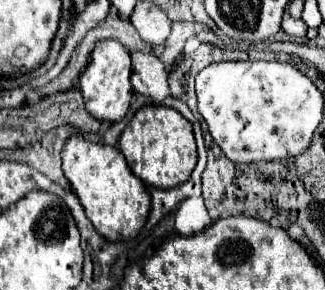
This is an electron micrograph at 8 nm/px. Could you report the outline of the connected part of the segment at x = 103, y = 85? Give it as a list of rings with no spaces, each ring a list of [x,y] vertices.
[[[117,40],[97,42],[95,50],[91,52],[89,66],[79,78],[81,94],[85,98],[85,106],[97,120],[117,122],[127,114],[129,104],[131,104],[131,96],[133,96],[129,76],[131,76],[131,58],[129,58],[127,48]]]

